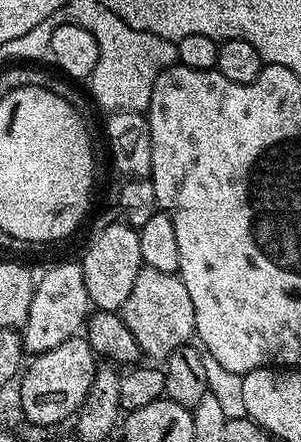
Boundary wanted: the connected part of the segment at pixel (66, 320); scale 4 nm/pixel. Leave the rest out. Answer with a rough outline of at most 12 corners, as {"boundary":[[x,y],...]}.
{"boundary":[[83,264],[39,274],[23,348],[45,353],[85,328]]}

